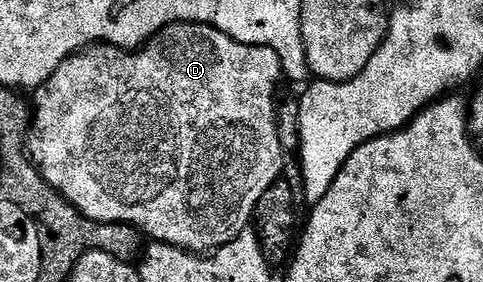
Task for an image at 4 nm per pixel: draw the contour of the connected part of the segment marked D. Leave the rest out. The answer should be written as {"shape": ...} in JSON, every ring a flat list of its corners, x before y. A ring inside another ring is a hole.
{"shape":[[176,21,160,30,135,51,103,43,89,45,87,49,67,57,50,75,50,79,46,79,46,83,42,83,34,91,26,146,31,164,40,168,47,184,58,190,81,215,92,221,133,225,142,231,145,238,162,245,173,245,175,249,184,249,188,253,212,255,223,251,226,243,238,239,238,235,242,235,253,224,258,199,266,195,266,191,275,181,281,180,286,154,278,139,276,126,276,84,279,83,284,69,285,62,280,60,271,45,243,45,230,39,230,35,218,31,213,25,203,25,197,21]]}

